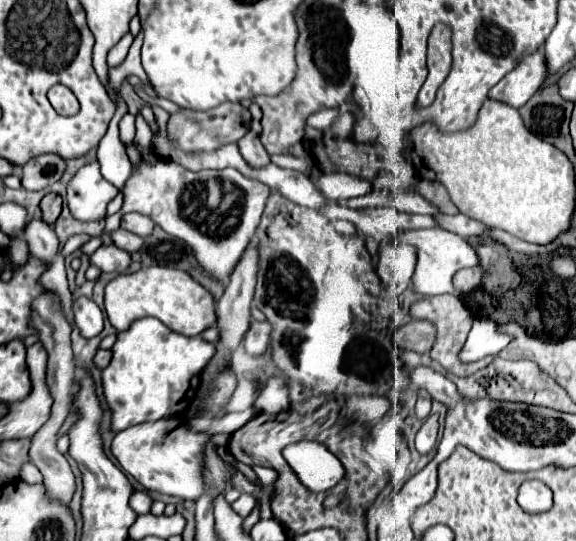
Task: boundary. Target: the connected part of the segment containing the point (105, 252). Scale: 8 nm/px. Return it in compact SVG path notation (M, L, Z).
M115 245L111 247L99 247L91 255L91 265L97 265L105 273L125 273L131 265L131 255L123 249L117 249Z

